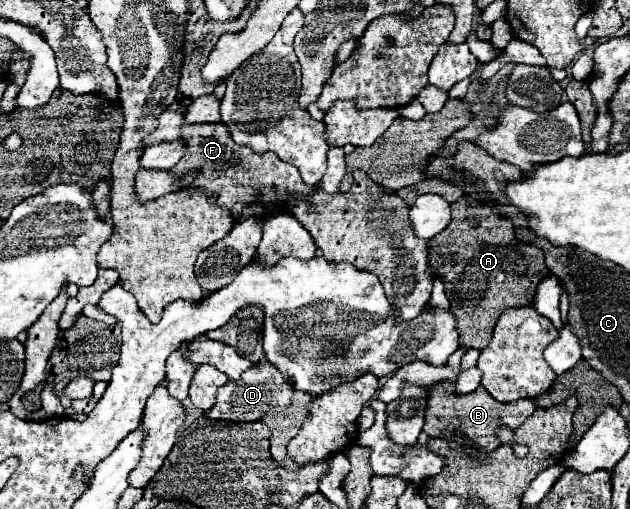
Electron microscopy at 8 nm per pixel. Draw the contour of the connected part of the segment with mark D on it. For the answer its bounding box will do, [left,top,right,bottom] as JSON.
[207,357,293,423]

